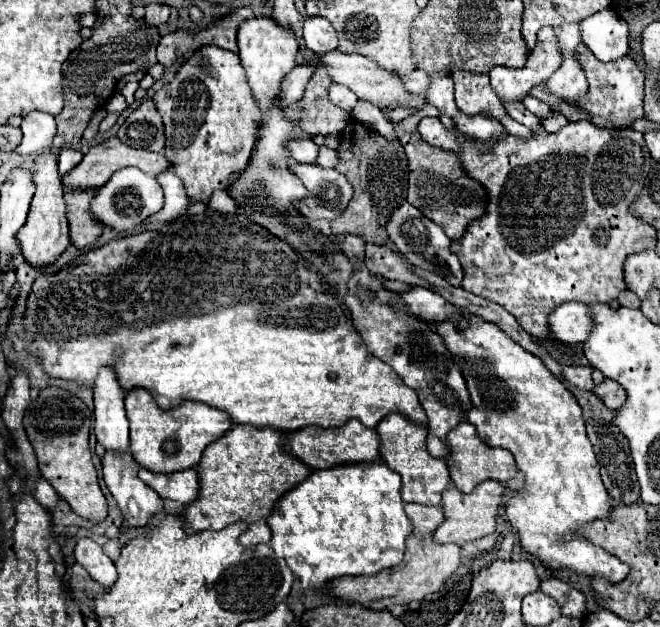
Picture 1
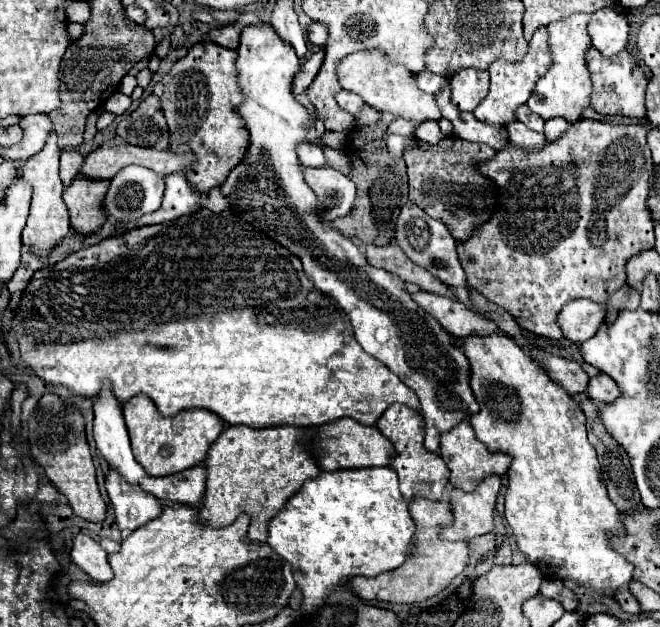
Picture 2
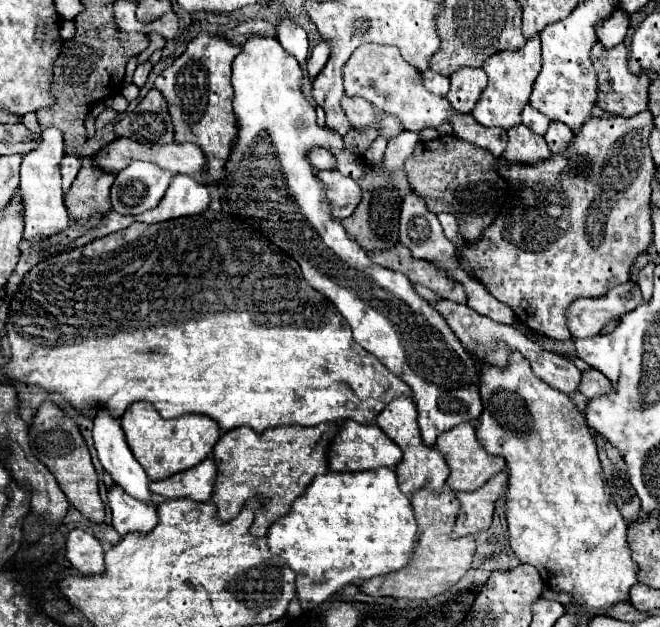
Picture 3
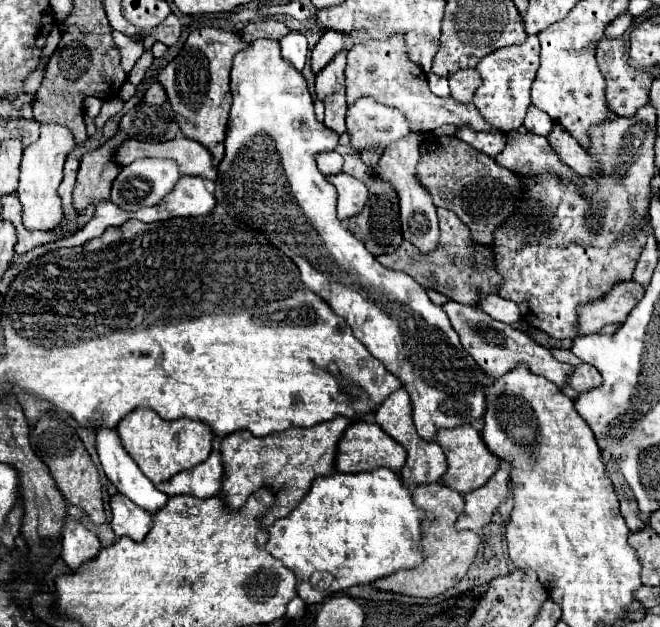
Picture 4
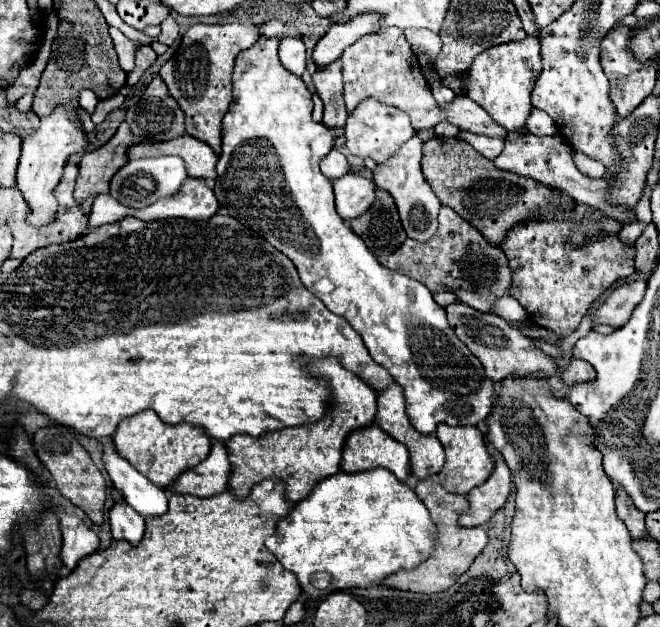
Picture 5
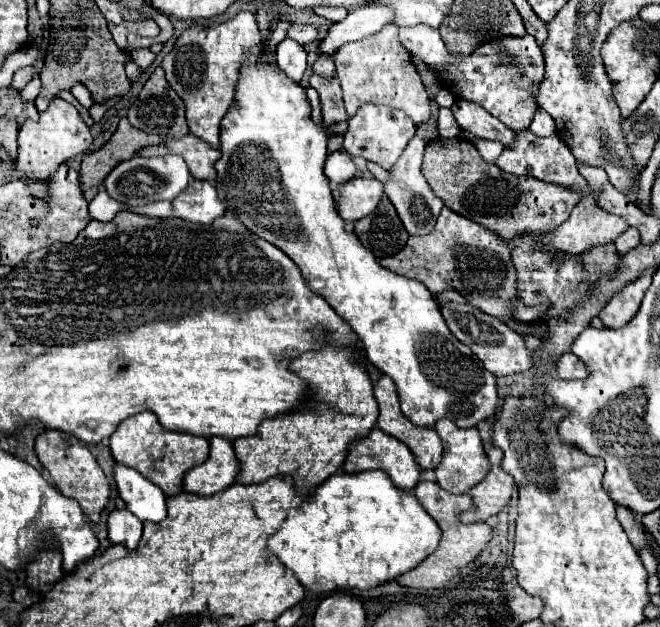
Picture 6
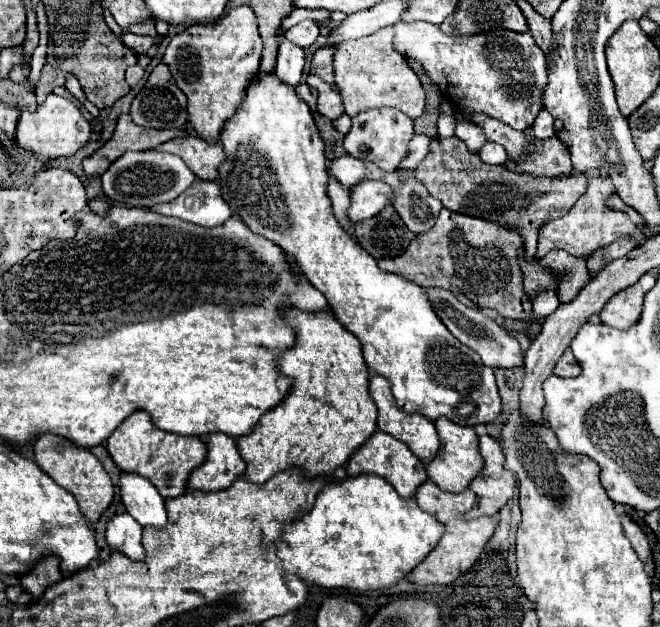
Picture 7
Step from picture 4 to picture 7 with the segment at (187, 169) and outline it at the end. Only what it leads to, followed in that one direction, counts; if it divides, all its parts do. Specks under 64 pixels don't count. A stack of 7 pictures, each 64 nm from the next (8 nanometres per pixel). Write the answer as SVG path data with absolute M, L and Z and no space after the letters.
M184 136L164 142L158 150L178 154L200 180L218 180L220 164L226 160L220 142L210 144L200 136Z

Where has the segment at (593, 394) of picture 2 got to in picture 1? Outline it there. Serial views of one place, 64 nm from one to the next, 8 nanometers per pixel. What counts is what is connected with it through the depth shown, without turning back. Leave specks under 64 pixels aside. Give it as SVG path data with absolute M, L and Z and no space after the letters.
M604 378L604 382L596 384L596 386L594 386L594 394L596 394L596 396L604 402L604 406L610 408L610 410L620 408L620 404L624 402L624 388L622 388L618 382L610 380L610 378Z

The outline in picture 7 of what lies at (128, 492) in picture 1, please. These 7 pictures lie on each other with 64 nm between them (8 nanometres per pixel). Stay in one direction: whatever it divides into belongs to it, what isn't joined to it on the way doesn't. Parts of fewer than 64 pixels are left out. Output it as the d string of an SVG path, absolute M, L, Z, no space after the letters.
M116 514L106 528L106 542L110 550L128 556L130 560L144 560L142 526L130 514Z

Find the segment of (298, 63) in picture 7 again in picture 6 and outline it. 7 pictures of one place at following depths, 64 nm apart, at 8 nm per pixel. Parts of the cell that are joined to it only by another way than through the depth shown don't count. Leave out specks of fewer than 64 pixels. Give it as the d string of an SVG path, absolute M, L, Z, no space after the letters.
M284 38L276 46L276 62L278 62L278 68L288 78L292 78L294 82L300 82L300 78L306 70L306 52L298 42L294 42L290 38Z

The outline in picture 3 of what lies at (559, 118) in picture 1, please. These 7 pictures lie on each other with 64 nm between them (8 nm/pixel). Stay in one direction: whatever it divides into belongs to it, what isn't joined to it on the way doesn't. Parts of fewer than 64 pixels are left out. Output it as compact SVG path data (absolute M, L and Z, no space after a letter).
M550 122L550 128L548 132L544 134L546 138L546 144L552 152L556 154L566 154L568 152L568 144L572 144L572 130L566 126L566 124L560 124L560 122Z

